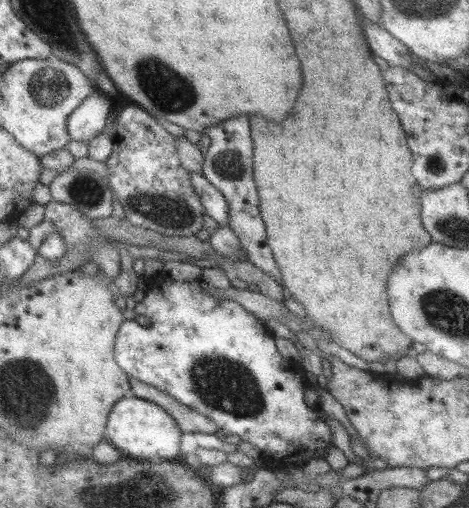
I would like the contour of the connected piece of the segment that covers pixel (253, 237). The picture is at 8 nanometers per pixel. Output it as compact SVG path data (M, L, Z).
M247 116L221 120L217 124L203 128L200 133L207 134L210 139L203 164L201 164L201 174L227 201L227 224L237 236L238 246L243 248L247 254L247 262L271 276L281 285L281 274L278 272L269 245L266 243L265 225L258 209L258 194L252 170L253 146Z

